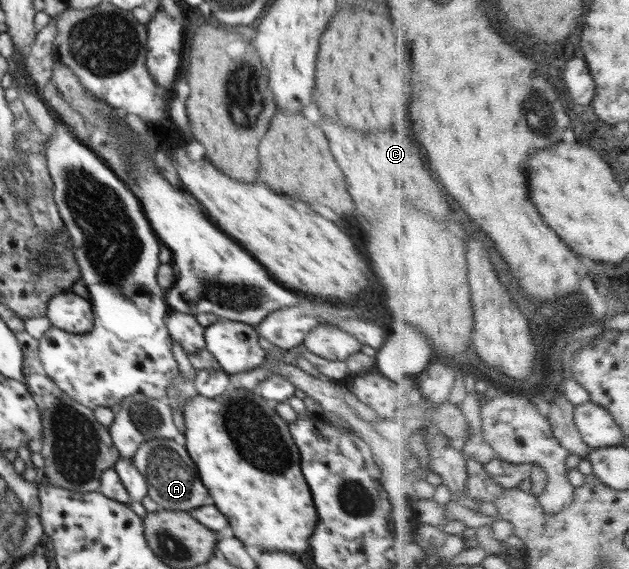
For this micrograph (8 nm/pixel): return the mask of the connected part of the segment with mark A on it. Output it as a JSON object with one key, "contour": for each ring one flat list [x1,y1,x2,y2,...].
{"contour":[[153,438,144,441,135,452,132,464,145,477,149,485,148,496,156,501,163,510,188,511,201,507,205,497,209,495,208,489,203,485,198,476,198,469,192,459,183,461,177,451,171,449,161,441]]}

